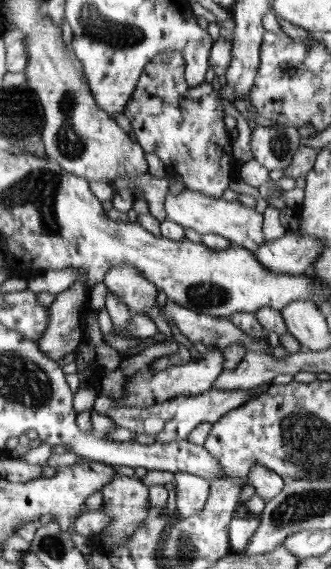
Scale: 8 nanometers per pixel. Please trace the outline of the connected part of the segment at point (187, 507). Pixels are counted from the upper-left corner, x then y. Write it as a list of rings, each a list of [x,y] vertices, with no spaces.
[[[176,473],[174,483],[179,517],[193,517],[204,508],[210,494],[208,479],[188,473]]]

